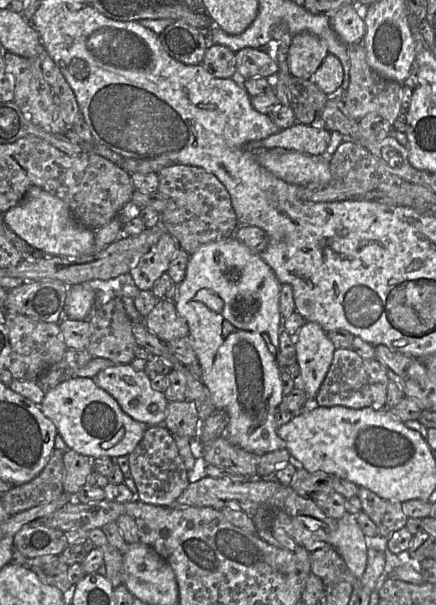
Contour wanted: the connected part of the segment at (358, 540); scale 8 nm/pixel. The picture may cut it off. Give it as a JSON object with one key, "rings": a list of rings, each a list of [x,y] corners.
{"rings":[[[347,513],[336,521],[336,527],[328,531],[330,546],[337,550],[353,576],[359,579],[367,566],[368,539],[358,525],[356,516]]]}

